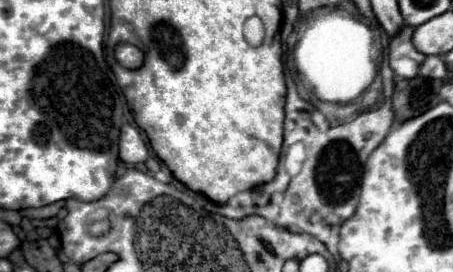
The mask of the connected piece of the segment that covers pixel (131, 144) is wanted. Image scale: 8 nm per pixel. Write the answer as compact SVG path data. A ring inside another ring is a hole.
M122 125L120 129L120 159L130 165L144 163L148 159L148 147L140 135L140 129L134 125Z

